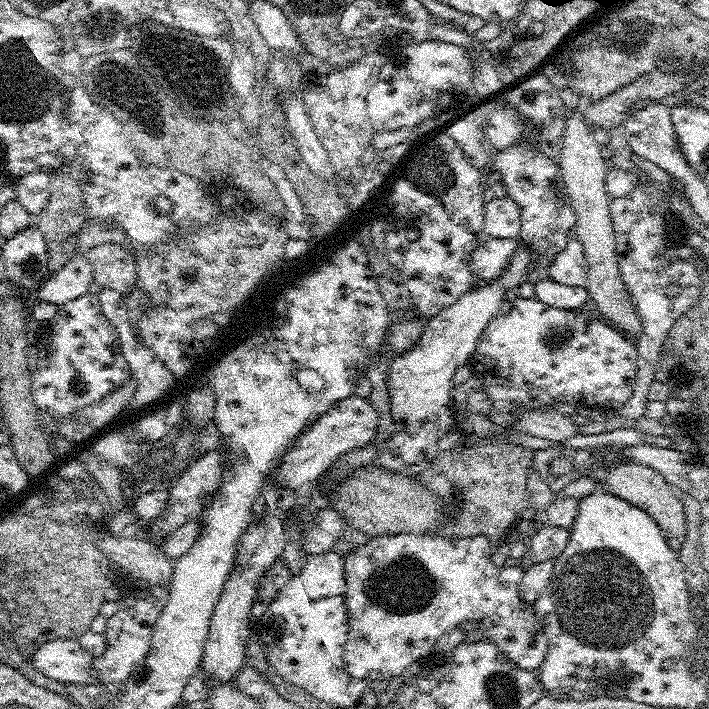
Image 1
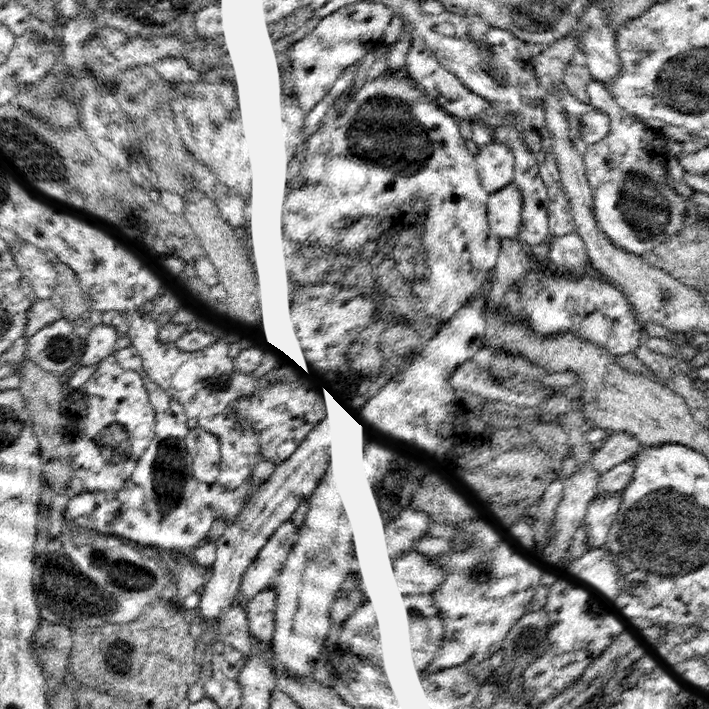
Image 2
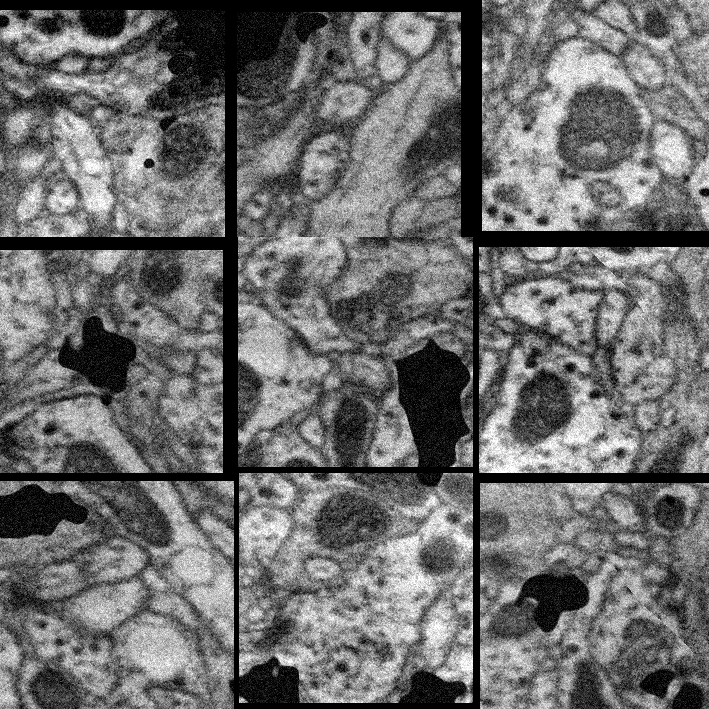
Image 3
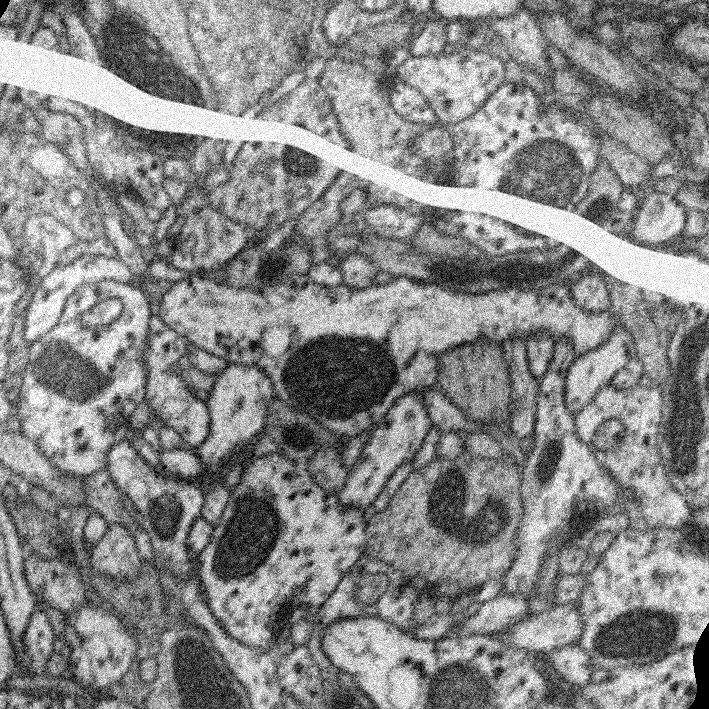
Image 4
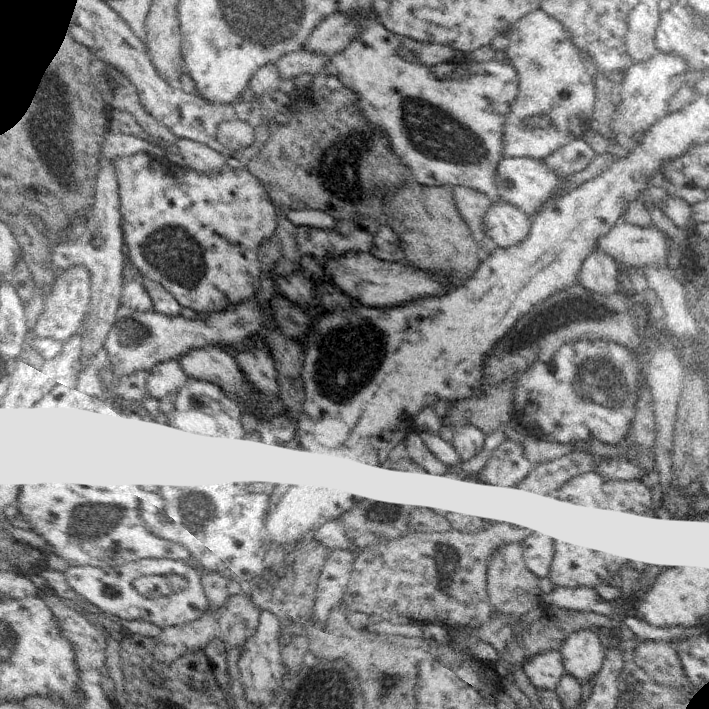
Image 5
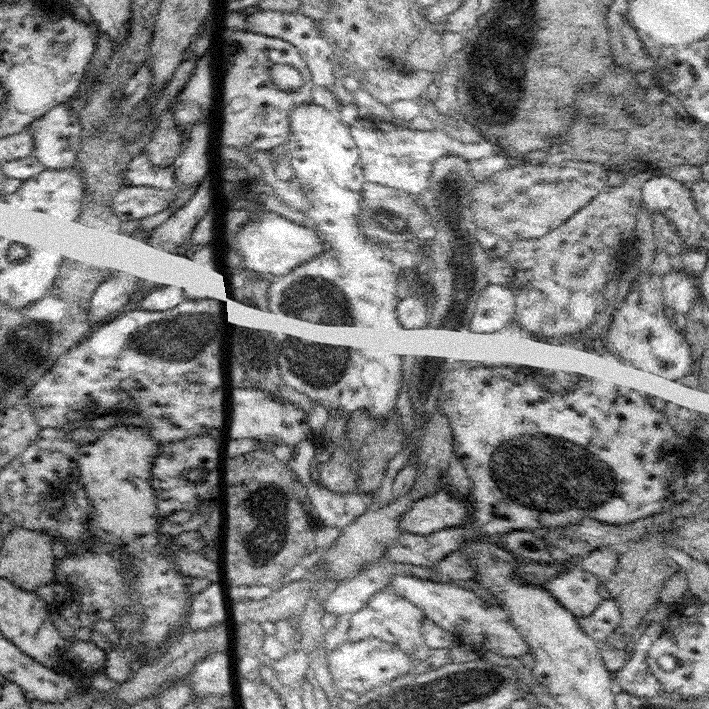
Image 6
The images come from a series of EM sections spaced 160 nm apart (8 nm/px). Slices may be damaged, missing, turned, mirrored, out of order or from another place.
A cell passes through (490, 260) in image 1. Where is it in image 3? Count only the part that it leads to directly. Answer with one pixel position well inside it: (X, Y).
(416, 35)

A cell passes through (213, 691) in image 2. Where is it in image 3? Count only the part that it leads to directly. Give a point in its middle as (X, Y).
(62, 196)

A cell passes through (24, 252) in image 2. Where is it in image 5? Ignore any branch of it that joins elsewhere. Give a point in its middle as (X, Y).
(544, 672)

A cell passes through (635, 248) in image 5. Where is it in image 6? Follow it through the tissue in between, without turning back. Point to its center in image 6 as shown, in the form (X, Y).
(576, 588)

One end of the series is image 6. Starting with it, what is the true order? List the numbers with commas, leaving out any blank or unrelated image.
6, 4, 5, 1, 2, 3

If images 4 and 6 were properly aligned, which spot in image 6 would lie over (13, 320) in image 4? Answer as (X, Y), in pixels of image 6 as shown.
(236, 0)

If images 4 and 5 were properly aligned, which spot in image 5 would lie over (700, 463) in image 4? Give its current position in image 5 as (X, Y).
(590, 32)

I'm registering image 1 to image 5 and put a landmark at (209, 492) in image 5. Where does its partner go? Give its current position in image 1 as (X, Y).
(431, 192)

